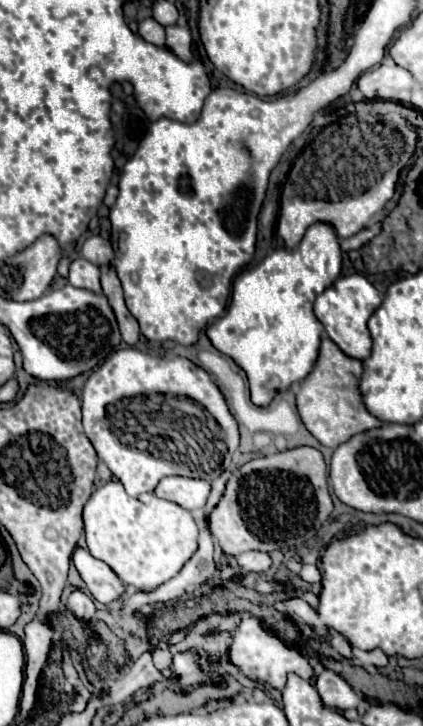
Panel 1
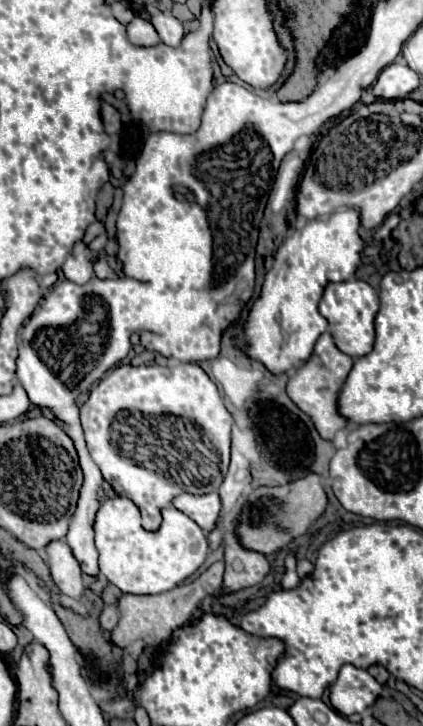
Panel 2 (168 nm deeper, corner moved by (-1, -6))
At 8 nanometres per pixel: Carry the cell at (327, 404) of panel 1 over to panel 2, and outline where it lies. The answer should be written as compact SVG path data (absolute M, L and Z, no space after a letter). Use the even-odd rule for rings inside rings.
M323 333L317 339L317 345L315 345L315 351L313 351L311 359L303 367L299 367L295 371L295 375L287 383L287 395L293 399L293 403L301 411L305 411L311 417L317 433L325 441L333 441L333 435L339 429L343 429L343 427L349 425L349 421L339 413L337 401L339 401L339 393L341 393L341 389L345 385L345 379L347 379L351 367L353 367L353 359L349 355L341 353L335 347L335 343L333 343L333 339L331 339L329 333Z

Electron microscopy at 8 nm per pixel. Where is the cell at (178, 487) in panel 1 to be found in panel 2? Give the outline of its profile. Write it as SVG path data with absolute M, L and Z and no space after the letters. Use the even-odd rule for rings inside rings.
M211 491L207 495L199 495L199 497L195 497L191 493L181 493L179 497L175 497L175 501L171 505L175 509L183 511L187 517L191 517L205 531L211 531L215 527L215 521L219 517L219 509L221 509L221 501L215 491Z

